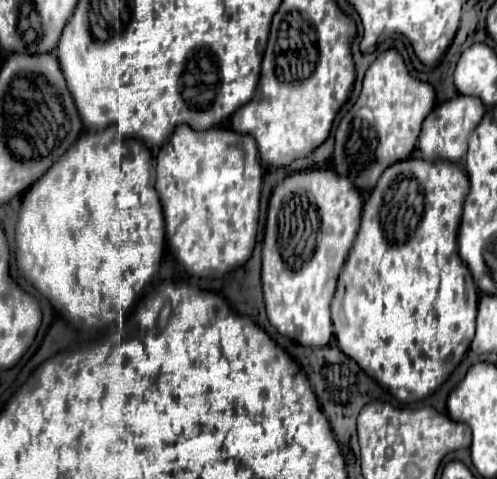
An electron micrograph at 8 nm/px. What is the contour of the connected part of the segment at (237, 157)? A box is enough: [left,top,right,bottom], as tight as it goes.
[155,126,263,276]

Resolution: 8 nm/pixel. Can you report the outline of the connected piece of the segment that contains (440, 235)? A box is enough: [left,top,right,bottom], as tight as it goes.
[331,156,479,402]

